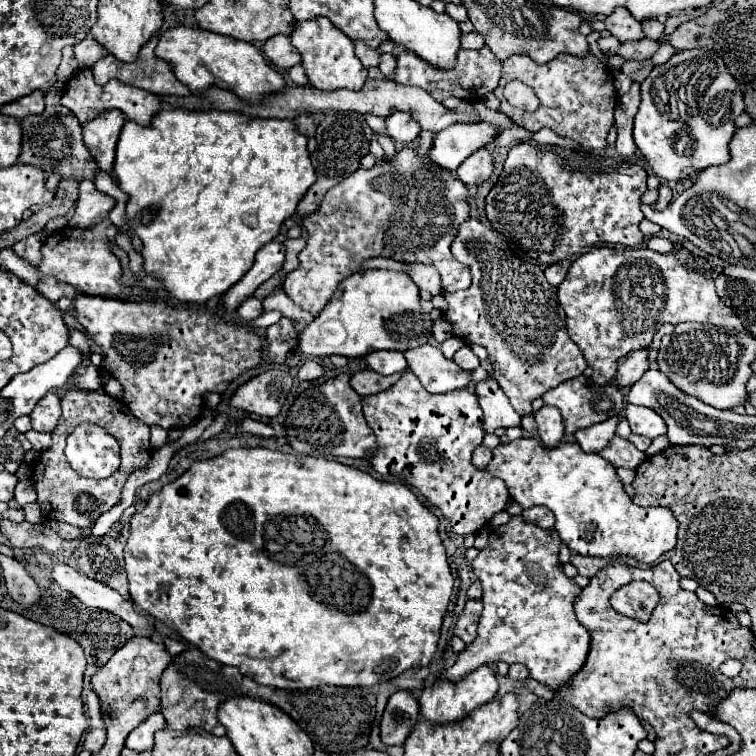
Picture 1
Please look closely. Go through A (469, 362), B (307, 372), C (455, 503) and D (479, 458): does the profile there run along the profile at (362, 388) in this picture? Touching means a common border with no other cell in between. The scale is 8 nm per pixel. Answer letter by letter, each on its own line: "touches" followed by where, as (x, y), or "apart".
A: apart
B: apart
C: touches (383, 389)
D: apart

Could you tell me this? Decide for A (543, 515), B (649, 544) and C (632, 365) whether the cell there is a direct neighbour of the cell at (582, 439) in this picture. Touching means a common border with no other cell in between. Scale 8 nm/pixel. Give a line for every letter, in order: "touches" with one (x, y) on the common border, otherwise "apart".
A: apart
B: touches (584, 451)
C: apart

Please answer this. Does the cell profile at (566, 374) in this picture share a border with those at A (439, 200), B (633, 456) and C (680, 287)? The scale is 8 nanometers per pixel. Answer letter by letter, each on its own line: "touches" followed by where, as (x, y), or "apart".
A: touches (460, 261)
B: apart
C: touches (572, 339)

